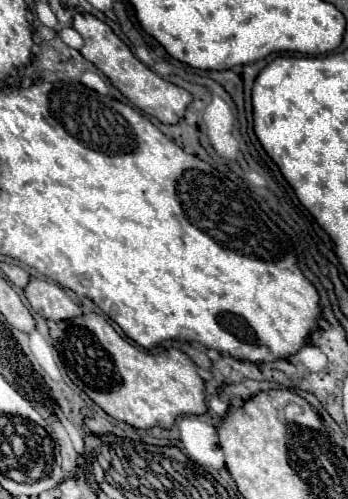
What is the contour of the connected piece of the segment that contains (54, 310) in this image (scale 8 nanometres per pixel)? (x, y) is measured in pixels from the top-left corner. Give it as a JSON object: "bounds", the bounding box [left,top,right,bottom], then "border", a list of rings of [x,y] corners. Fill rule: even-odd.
{"bounds":[25,277,81,321],"border":[[[31,277],[25,287],[25,295],[31,307],[45,319],[63,321],[63,319],[81,315],[79,305],[55,283],[47,283],[43,279]]]}

